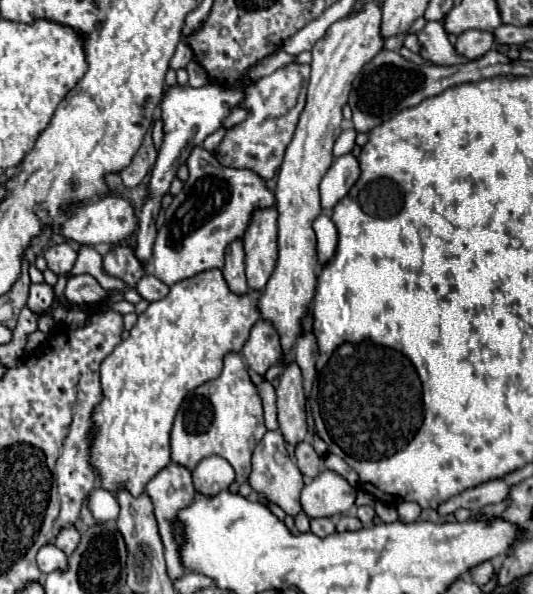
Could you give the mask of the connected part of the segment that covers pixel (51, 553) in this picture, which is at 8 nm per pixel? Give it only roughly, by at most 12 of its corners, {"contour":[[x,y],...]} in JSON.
{"contour":[[47,543],[37,553],[41,573],[65,569],[67,555]]}

